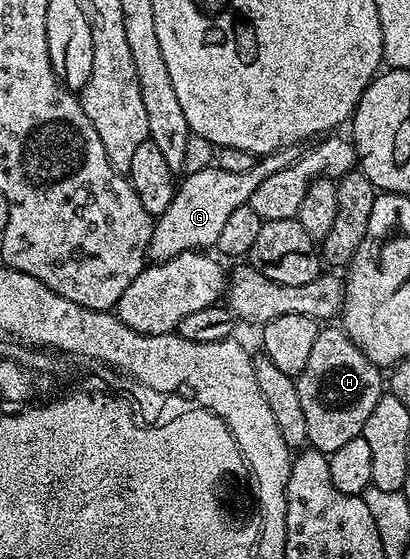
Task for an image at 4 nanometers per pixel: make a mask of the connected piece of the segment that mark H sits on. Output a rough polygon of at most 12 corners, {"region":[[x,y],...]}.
{"region":[[318,329],[295,378],[308,445],[361,437],[382,371],[344,329]]}

